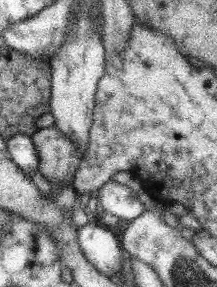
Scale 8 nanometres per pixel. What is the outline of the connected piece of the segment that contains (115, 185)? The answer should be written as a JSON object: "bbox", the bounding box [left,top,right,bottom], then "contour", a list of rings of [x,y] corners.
{"bbox":[96,181,146,221],"contour":[[[108,181],[96,193],[100,197],[103,210],[118,216],[120,219],[131,221],[146,211],[136,192],[117,181]]]}

